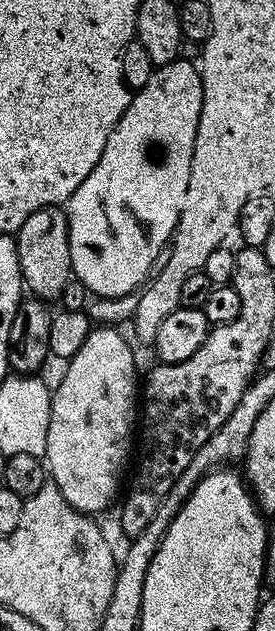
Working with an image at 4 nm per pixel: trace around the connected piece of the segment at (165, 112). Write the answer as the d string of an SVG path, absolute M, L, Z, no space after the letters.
M176 59L158 66L149 75L148 82L134 90L129 107L113 127L105 151L101 151L101 159L97 159L97 167L85 175L85 183L81 183L65 202L71 272L74 280L80 281L96 298L135 293L152 276L154 259L169 245L177 227L182 199L189 186L191 156L195 150L203 102L203 84L198 68L183 60Z

